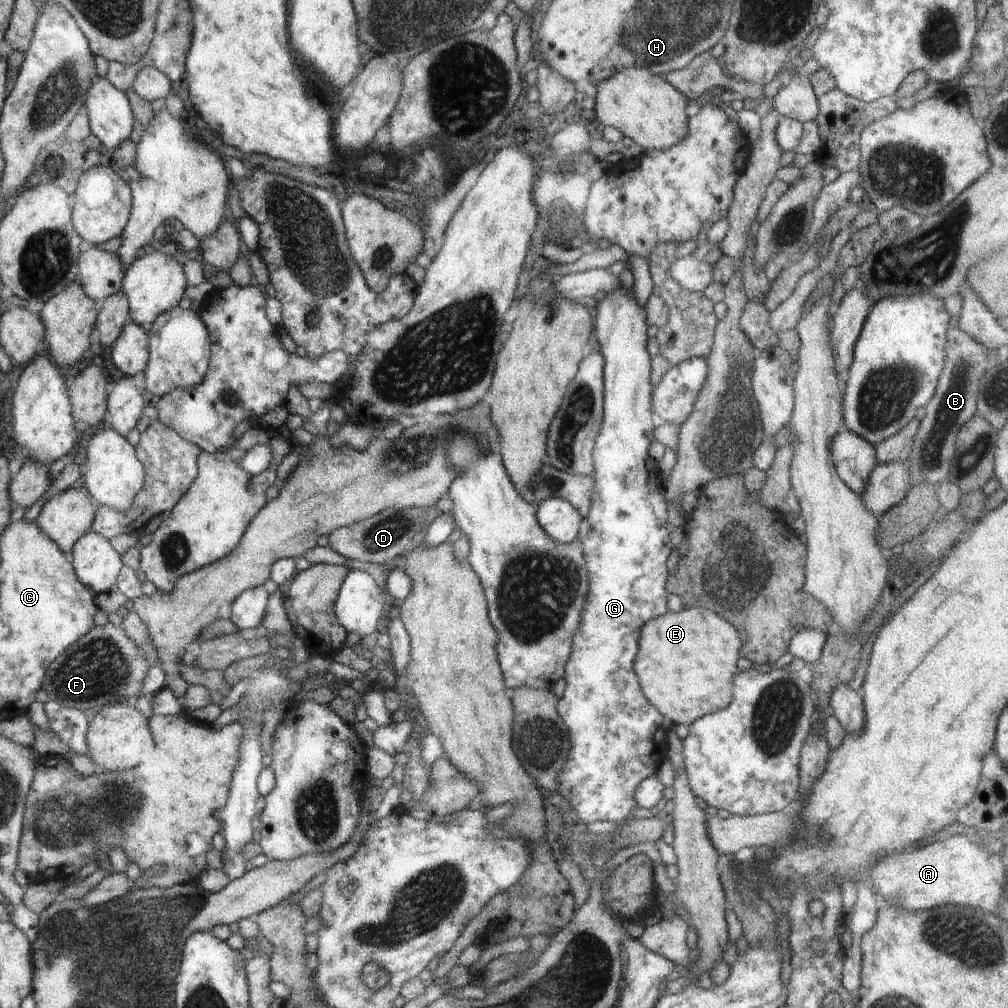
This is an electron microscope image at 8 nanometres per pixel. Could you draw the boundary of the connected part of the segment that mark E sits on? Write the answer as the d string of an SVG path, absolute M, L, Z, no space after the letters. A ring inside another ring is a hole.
M693 605L680 612L668 612L649 620L640 631L634 670L648 702L676 725L689 725L708 713L724 710L733 699L733 679L739 672L736 662L741 657L742 639L733 624L712 612Z

